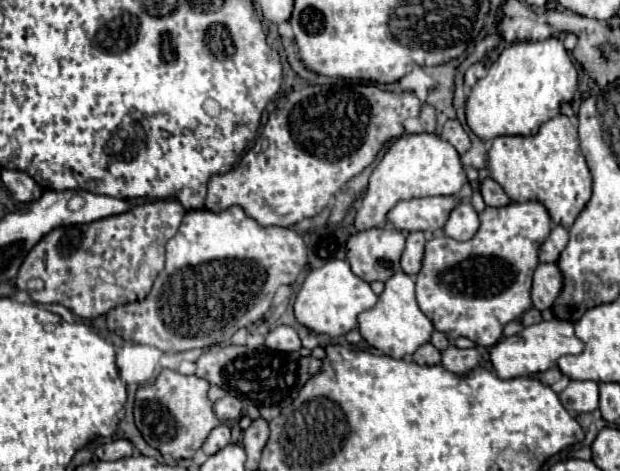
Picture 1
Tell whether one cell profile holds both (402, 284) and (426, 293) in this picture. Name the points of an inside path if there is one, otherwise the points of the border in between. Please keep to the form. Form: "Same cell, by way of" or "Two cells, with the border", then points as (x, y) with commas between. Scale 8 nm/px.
Two cells, with the border (415, 277), (415, 295), (418, 306), (432, 320), (435, 331)

